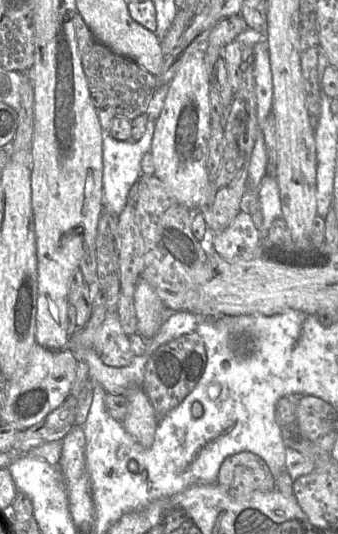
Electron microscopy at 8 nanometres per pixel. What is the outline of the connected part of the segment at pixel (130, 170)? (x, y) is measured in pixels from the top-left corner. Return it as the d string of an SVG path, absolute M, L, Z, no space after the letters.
M159 85L149 103L146 111L147 124L144 135L137 141L118 141L108 133L104 134L102 144L103 159L103 210L119 215L127 204L127 196L131 186L142 174L141 160L143 156L150 152L152 138L157 120L164 106L165 97L169 85Z

